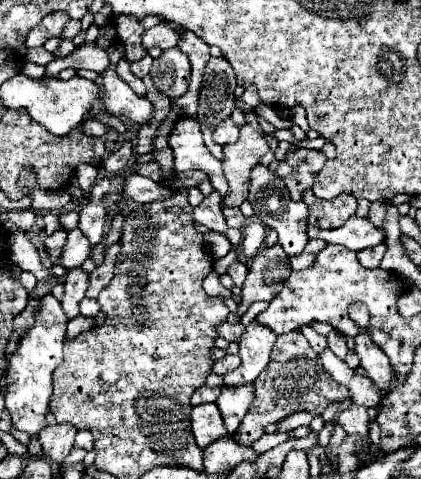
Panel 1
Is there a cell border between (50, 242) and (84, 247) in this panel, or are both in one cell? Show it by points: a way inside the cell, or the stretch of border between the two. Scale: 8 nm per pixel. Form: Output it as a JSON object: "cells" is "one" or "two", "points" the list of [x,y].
{"cells":"two","points":[[58,263],[60,252],[63,250],[65,241],[67,240],[68,233]]}

